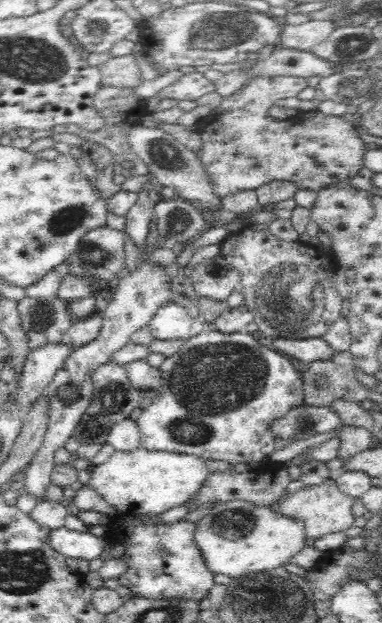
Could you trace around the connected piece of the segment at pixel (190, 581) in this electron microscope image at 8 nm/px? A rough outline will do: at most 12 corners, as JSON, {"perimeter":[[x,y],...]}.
{"perimeter":[[110,517],[119,583],[151,600],[207,597],[215,584],[194,523]]}

